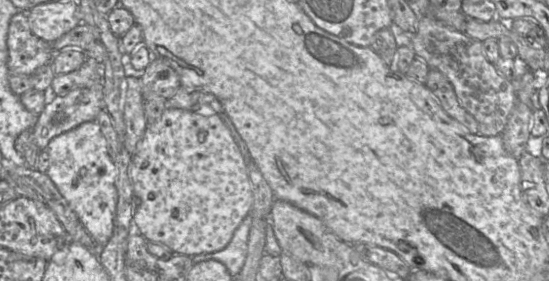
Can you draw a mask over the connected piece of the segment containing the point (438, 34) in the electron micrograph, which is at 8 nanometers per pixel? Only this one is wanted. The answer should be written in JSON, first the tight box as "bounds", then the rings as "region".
{"bounds":[409,18,516,136],"region":[[[431,18],[418,19],[416,32],[409,37],[415,56],[429,68],[437,69],[452,84],[459,104],[478,122],[479,135],[496,136],[505,128],[516,103],[515,84],[502,76],[482,51],[482,42]]]}

